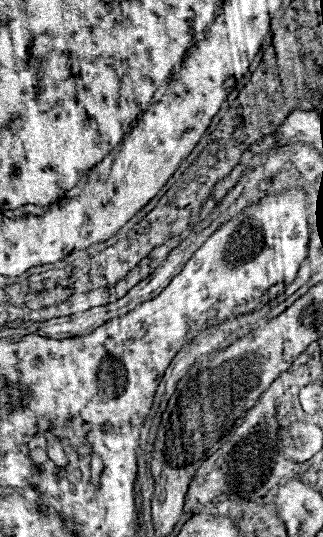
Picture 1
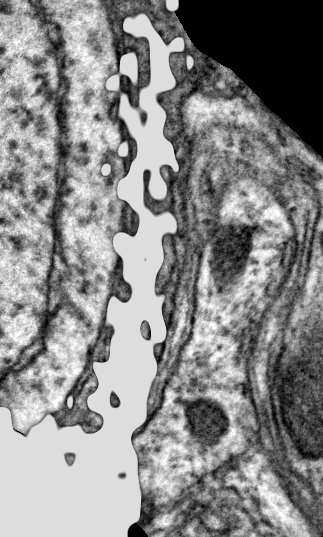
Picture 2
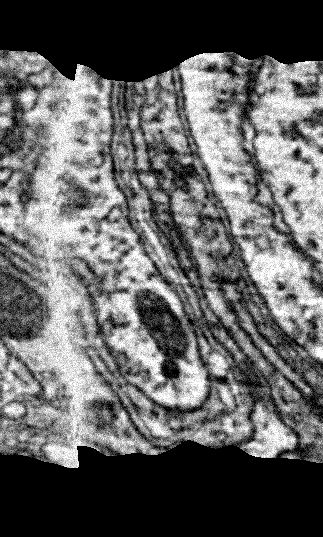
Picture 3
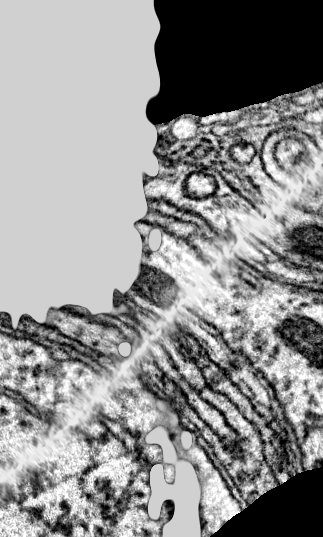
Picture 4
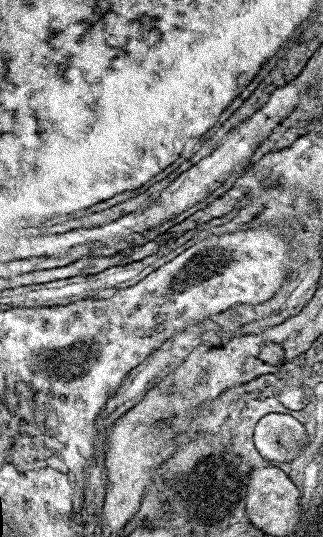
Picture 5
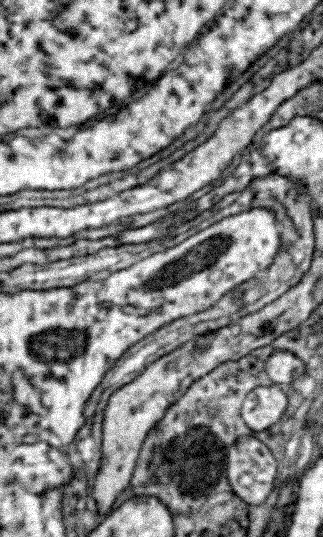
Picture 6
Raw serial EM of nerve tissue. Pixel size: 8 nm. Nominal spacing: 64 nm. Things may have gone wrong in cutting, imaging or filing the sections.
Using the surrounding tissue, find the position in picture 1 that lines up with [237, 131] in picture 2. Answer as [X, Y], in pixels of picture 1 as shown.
[322, 165]

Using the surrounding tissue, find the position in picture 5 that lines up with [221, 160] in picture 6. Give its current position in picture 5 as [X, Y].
[211, 182]

